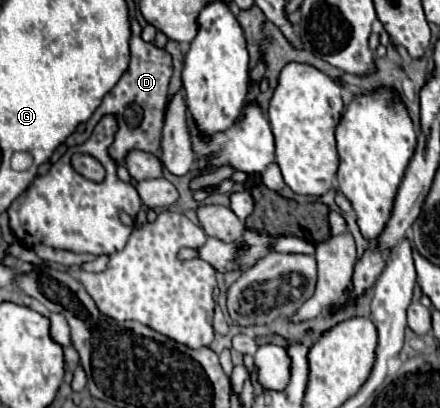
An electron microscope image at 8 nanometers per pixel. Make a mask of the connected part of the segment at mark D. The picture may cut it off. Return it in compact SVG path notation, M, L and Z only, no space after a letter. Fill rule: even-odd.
M133 36L131 42L129 42L129 48L131 48L131 62L129 62L129 68L127 72L119 78L119 82L113 86L111 92L105 94L101 106L97 108L97 112L91 116L91 120L88 120L85 124L86 129L83 133L74 132L65 141L67 147L73 147L84 143L89 136L91 136L97 122L111 114L115 116L117 120L117 132L115 132L115 140L109 148L109 156L121 164L127 156L129 150L143 150L143 152L149 152L149 154L157 154L159 152L159 142L161 142L161 128L163 128L163 116L165 116L165 106L167 106L167 86L169 86L169 78L173 74L173 64L171 64L171 56L161 50L161 48L155 48L155 44L149 44L149 42L143 42L141 36ZM127 104L139 104L143 108L143 120L139 126L135 128L129 128L123 120L123 110Z

